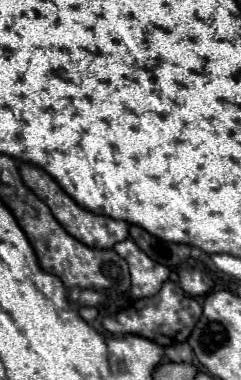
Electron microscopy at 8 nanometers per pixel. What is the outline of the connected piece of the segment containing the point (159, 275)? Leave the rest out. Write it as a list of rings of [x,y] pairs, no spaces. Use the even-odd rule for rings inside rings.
[[[130,238],[124,242],[118,242],[114,250],[128,262],[130,276],[132,276],[132,288],[130,298],[146,298],[160,292],[162,284],[169,279],[170,269],[154,260],[150,260]]]

